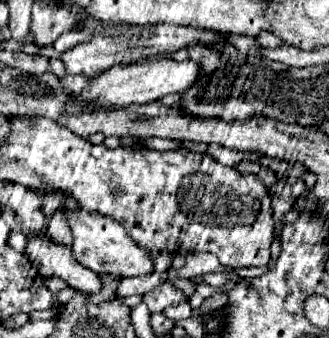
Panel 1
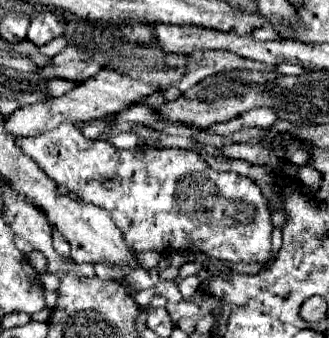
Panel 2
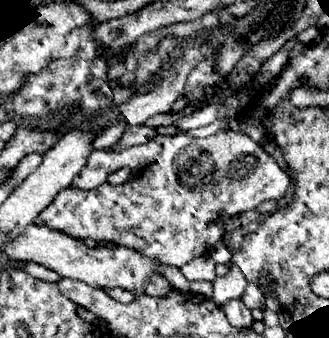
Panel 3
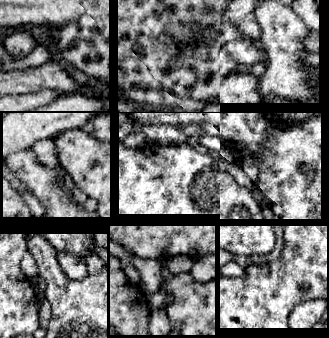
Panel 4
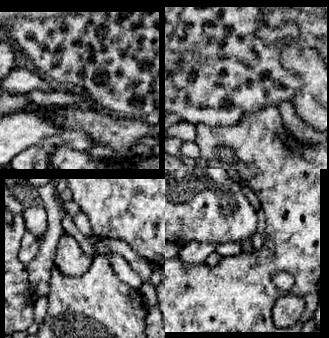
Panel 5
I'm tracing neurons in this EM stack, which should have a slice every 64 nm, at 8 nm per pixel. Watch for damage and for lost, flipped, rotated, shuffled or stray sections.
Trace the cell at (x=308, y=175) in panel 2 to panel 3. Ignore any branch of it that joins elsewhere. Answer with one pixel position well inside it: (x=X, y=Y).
(x=303, y=98)

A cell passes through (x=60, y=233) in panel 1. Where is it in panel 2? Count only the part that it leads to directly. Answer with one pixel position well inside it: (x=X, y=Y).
(x=63, y=248)

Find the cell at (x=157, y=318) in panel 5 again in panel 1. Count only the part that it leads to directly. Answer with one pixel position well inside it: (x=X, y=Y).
(x=162, y=325)

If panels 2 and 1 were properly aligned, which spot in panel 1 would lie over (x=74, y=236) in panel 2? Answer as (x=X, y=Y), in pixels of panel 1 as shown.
(x=74, y=236)

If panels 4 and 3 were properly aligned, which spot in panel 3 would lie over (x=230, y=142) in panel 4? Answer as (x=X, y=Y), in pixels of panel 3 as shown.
(x=226, y=112)

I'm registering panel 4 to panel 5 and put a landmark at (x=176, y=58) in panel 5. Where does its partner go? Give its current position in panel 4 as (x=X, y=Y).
(x=177, y=40)

